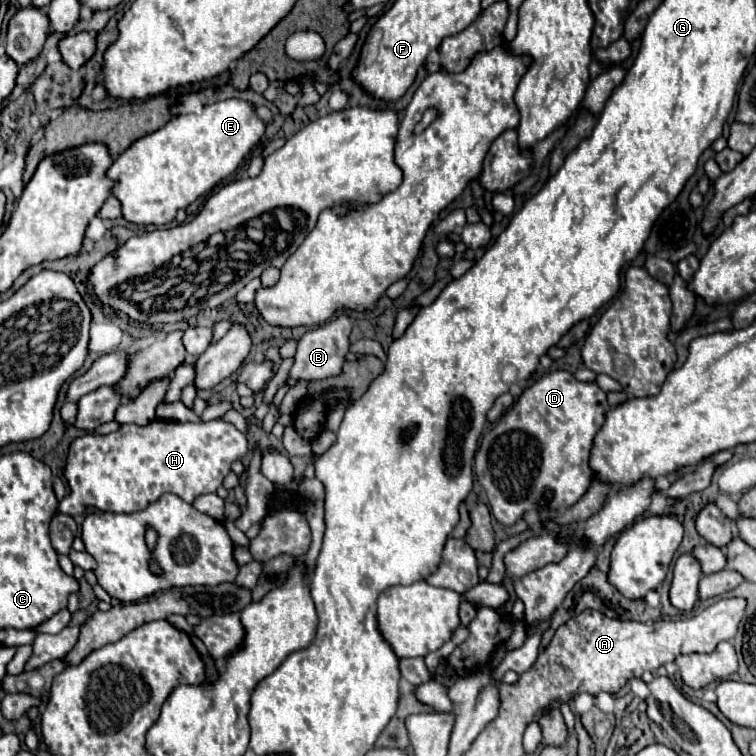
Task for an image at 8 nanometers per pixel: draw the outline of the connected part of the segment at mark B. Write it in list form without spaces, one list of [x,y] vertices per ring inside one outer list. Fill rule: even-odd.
[[[338,316],[332,322],[326,322],[322,326],[316,326],[314,330],[308,330],[300,340],[294,354],[294,364],[288,372],[288,386],[296,386],[298,382],[314,382],[314,380],[326,380],[330,376],[340,376],[342,366],[346,362],[346,354],[350,352],[350,330],[352,322],[348,316]]]

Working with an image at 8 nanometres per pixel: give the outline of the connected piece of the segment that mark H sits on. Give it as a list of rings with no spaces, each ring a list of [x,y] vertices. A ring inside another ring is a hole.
[[[152,420],[146,426],[122,424],[106,436],[86,434],[76,438],[68,450],[62,474],[68,480],[70,496],[58,504],[58,510],[70,516],[84,514],[86,508],[138,512],[168,492],[180,496],[184,502],[194,502],[200,494],[216,492],[230,472],[230,464],[242,460],[246,452],[246,436],[224,420],[202,424]]]

